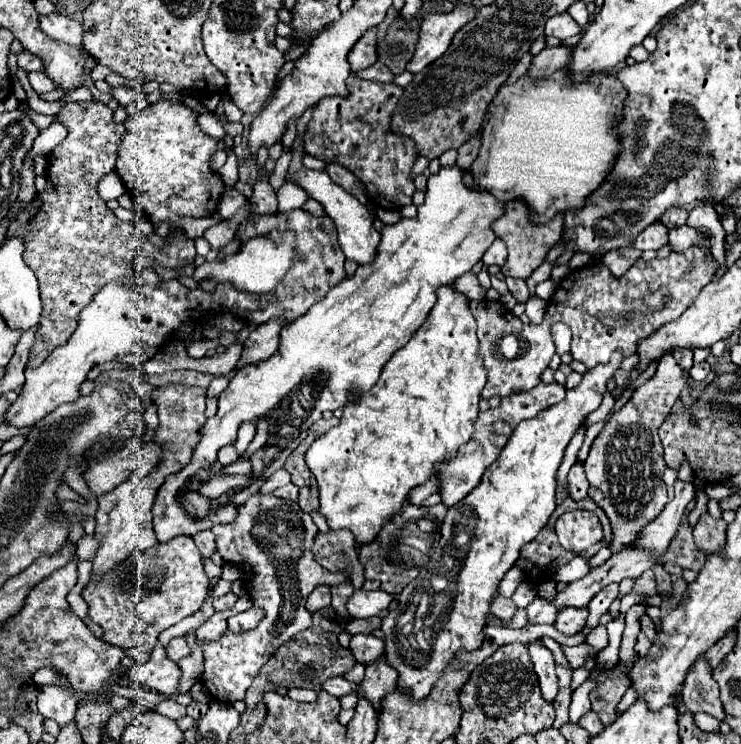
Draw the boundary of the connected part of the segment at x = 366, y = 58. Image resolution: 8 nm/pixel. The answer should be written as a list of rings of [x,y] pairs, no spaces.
[[[377,30],[367,32],[359,44],[353,46],[353,52],[349,54],[349,62],[353,72],[369,68],[371,64],[377,62]]]

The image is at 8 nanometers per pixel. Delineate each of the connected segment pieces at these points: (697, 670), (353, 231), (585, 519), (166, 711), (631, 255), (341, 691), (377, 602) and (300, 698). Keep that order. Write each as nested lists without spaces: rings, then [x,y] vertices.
[[[705,654],[699,656],[695,660],[695,664],[691,666],[691,670],[687,672],[681,700],[693,714],[709,712],[717,720],[723,720],[725,712],[723,712],[723,704],[719,700],[719,686],[711,674],[713,674],[713,670],[711,670]]]
[[[303,168],[295,174],[295,180],[299,182],[301,188],[307,190],[309,198],[315,198],[317,202],[323,204],[327,216],[335,222],[337,232],[339,232],[339,246],[345,252],[345,256],[349,260],[355,260],[357,264],[373,264],[375,258],[377,258],[377,246],[379,246],[379,240],[381,240],[381,234],[373,228],[375,210],[363,206],[355,196],[351,196],[341,186],[337,186],[327,176],[327,172],[317,172],[317,170]]]
[[[589,510],[565,512],[555,524],[555,532],[561,546],[573,554],[581,554],[601,542],[601,522],[597,514]]]
[[[169,698],[169,700],[165,700],[165,704],[157,706],[157,712],[163,714],[163,716],[167,716],[167,718],[171,718],[171,720],[177,720],[177,718],[181,718],[181,716],[187,714],[187,708],[181,706],[175,698]]]
[[[633,246],[629,248],[617,248],[617,252],[607,252],[601,258],[601,264],[611,270],[613,276],[623,276],[633,266],[633,262],[641,256],[641,252]]]
[[[337,676],[337,678],[329,678],[325,684],[323,684],[323,690],[327,690],[331,696],[345,696],[345,694],[351,694],[353,692],[353,682],[349,682],[347,678],[343,676]]]
[[[357,590],[349,598],[349,610],[347,612],[353,618],[371,618],[371,616],[379,616],[383,610],[387,610],[391,602],[393,602],[393,596],[389,596],[387,592]]]
[[[291,688],[288,690],[288,696],[298,702],[312,703],[317,700],[317,692],[307,688]]]

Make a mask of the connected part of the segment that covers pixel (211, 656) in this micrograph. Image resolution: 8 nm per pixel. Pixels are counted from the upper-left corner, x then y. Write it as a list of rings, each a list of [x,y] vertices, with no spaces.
[[[255,494],[245,504],[241,504],[235,522],[219,524],[211,530],[217,540],[217,552],[225,558],[225,562],[237,564],[245,570],[245,590],[253,604],[265,610],[265,616],[256,628],[237,636],[227,629],[221,640],[205,646],[203,650],[203,684],[217,700],[235,702],[245,698],[247,688],[275,648],[287,644],[297,632],[309,628],[311,614],[305,608],[307,596],[321,584],[337,586],[351,582],[351,578],[347,572],[329,572],[317,564],[311,548],[319,530],[311,516],[307,516],[293,500]]]

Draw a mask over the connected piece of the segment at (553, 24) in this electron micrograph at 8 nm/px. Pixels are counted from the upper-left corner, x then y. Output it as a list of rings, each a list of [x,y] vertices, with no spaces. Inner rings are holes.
[[[567,12],[553,16],[545,24],[545,36],[555,36],[559,40],[567,40],[579,32],[581,32],[581,26]]]

